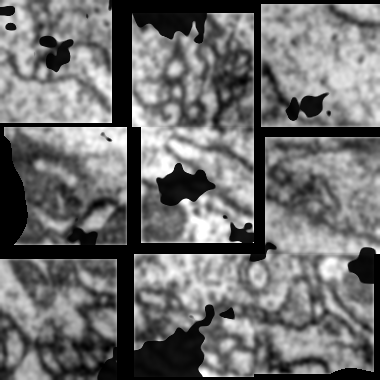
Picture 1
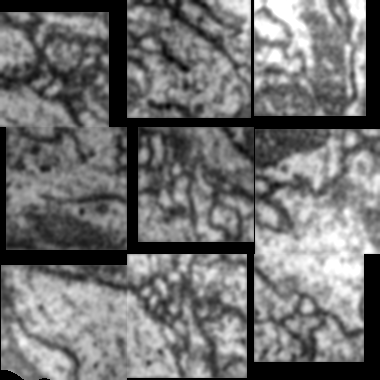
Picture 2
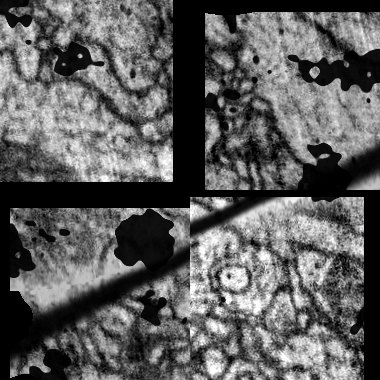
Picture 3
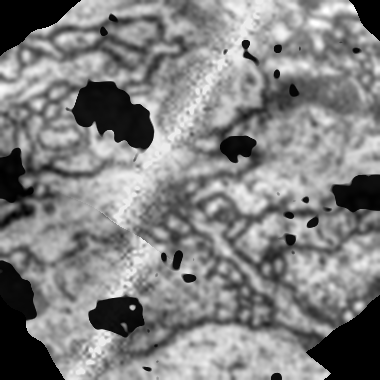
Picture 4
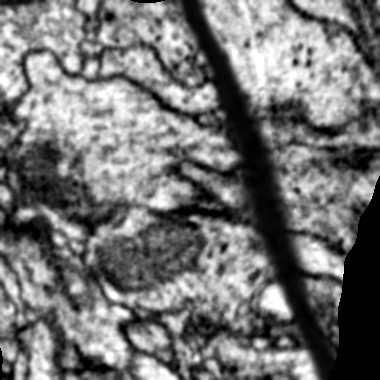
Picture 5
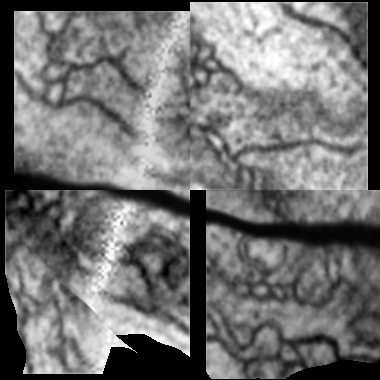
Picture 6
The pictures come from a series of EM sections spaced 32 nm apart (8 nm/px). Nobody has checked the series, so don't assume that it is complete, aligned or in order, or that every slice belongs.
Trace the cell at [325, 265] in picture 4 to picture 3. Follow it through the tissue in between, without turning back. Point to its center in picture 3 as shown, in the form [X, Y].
[109, 10]

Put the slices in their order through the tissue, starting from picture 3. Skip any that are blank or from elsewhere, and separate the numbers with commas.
3, 1, 5, 6, 4, 2

